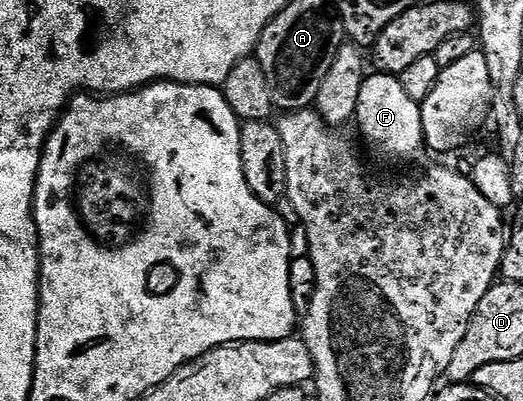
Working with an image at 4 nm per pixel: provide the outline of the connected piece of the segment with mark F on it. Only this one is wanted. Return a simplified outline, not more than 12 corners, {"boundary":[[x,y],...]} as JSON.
{"boundary":[[366,75],[355,124],[377,152],[425,148],[421,106],[396,75]]}

